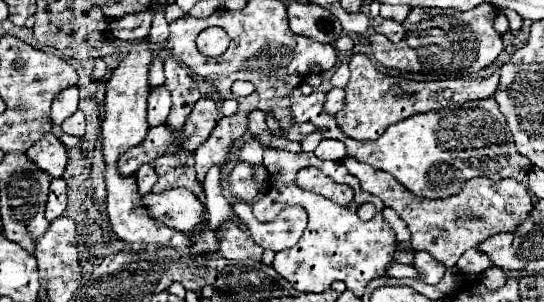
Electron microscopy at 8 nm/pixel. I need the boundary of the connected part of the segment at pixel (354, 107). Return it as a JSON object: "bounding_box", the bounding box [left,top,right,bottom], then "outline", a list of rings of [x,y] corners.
{"bounding_box":[335,54,499,142],"outline":[[[355,54],[349,62],[349,70],[351,70],[351,80],[345,86],[347,92],[345,106],[341,112],[337,112],[335,118],[339,128],[345,132],[345,136],[359,142],[377,140],[387,126],[405,120],[409,116],[431,112],[437,108],[447,108],[447,106],[461,106],[467,100],[491,98],[499,84],[499,70],[483,80],[457,78],[457,80],[437,80],[437,82],[409,82],[403,80],[401,76],[391,78],[381,74],[365,54]]]}

